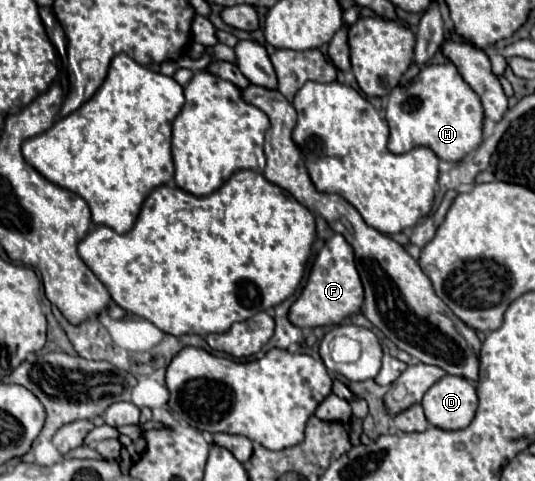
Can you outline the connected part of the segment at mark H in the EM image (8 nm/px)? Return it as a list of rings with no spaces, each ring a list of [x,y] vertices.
[[[452,63],[426,65],[412,83],[392,89],[386,107],[386,123],[390,127],[388,149],[392,153],[406,153],[424,145],[442,161],[456,163],[482,143],[484,109],[478,93],[470,89]]]

